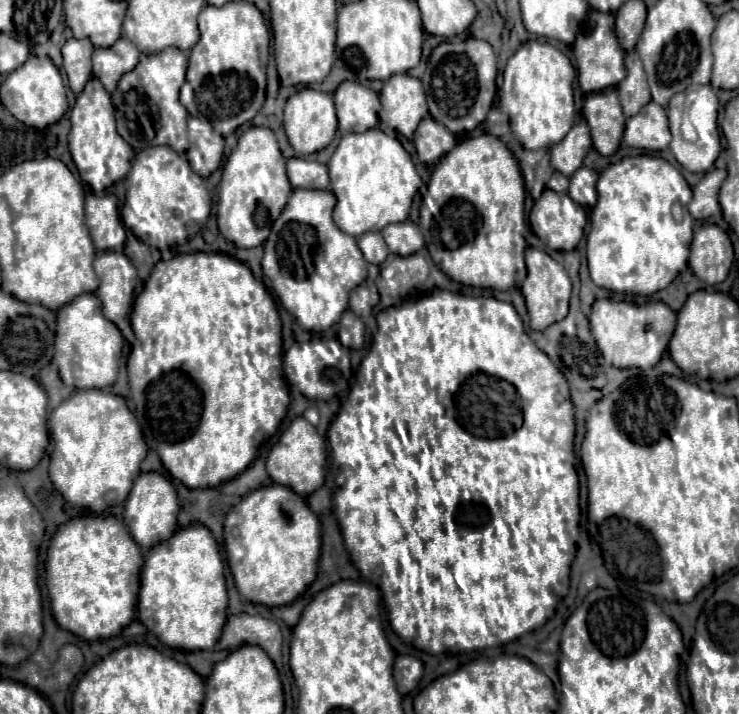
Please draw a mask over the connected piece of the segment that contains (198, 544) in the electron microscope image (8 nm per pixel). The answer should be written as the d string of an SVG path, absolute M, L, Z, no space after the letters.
M193 524L181 528L169 540L151 548L139 590L139 620L165 646L181 650L211 650L223 630L227 618L227 588L223 578L223 562L211 532Z

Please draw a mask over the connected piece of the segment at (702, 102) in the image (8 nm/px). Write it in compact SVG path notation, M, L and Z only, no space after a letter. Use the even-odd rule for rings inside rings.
M693 84L685 92L675 94L669 101L667 114L669 114L669 128L673 134L671 150L677 158L677 162L689 172L707 172L709 168L713 168L713 164L721 152L720 134L717 129L719 106L716 91L710 84L702 86Z

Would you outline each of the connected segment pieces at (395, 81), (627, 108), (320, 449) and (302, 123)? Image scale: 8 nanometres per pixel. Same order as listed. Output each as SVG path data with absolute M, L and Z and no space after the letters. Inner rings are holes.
M395 74L385 80L379 96L387 114L387 126L405 138L413 138L417 124L429 116L421 80L407 74Z
M635 50L625 54L625 68L627 68L627 76L625 80L621 80L621 84L617 84L617 92L625 116L631 118L651 100L651 94L645 80L641 58L637 56Z
M303 416L295 418L291 426L281 434L279 442L271 448L267 456L267 472L275 484L293 488L301 496L313 494L323 486L323 466L325 466L325 440L319 436L313 424Z
M303 88L297 94L293 94L287 100L285 106L285 118L283 126L289 138L289 144L299 156L307 156L313 152L323 150L335 136L337 132L337 116L335 116L335 106L333 106L333 96L325 92L317 92L311 88Z

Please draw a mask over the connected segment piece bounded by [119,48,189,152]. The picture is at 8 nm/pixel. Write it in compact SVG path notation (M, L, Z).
M167 48L153 56L141 56L137 68L129 74L125 74L119 82L119 88L137 88L141 84L141 90L157 104L159 116L161 116L161 130L155 136L155 144L167 144L175 152L185 152L189 148L187 140L187 108L179 102L179 88L185 82L185 70L187 70L187 54L183 54L177 48Z

